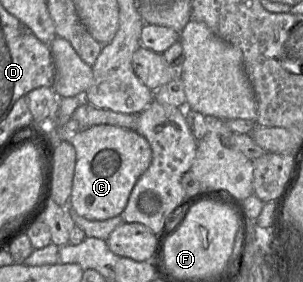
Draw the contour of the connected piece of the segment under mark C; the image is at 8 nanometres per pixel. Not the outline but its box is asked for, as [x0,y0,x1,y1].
[58,124,152,221]

